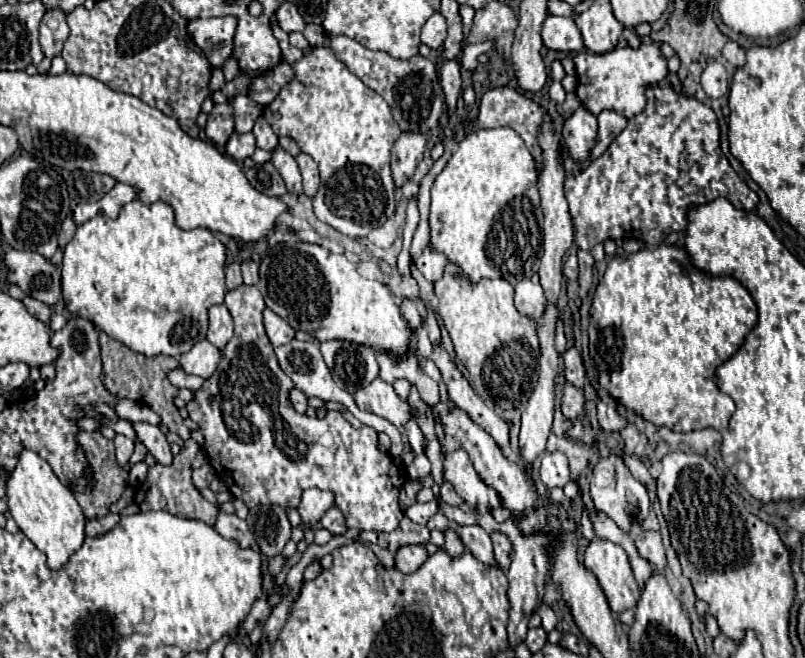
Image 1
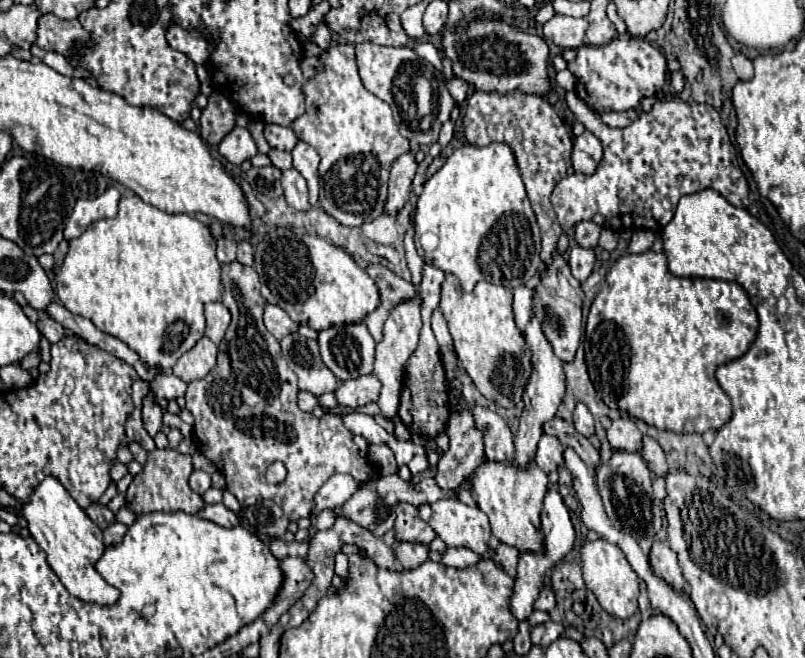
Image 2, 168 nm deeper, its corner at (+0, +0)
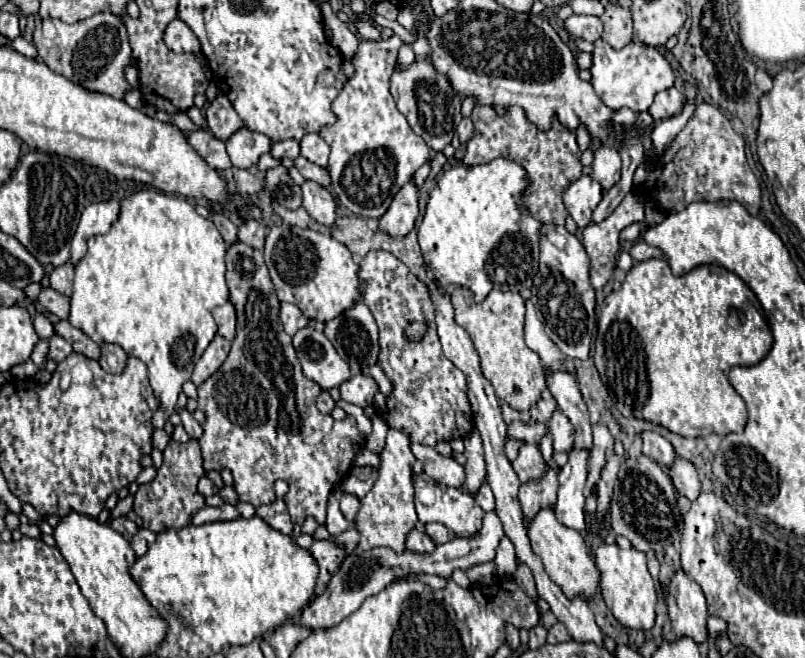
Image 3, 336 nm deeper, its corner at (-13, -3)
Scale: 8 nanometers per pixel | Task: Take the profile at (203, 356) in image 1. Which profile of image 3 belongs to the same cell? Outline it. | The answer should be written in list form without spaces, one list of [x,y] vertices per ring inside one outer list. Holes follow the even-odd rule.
[[[217,334],[217,336],[211,340],[211,344],[207,346],[207,350],[203,352],[203,356],[199,358],[199,362],[195,364],[191,382],[193,382],[195,386],[199,386],[199,384],[203,384],[213,372],[217,372],[219,366],[223,364],[223,360],[227,358],[229,348],[231,348],[231,342]]]

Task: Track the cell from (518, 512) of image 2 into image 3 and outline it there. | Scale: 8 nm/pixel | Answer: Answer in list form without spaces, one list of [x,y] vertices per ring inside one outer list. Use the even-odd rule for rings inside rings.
[[[543,508],[535,516],[535,520],[531,520],[531,524],[527,526],[527,534],[529,534],[529,540],[531,540],[533,552],[543,560],[545,572],[563,590],[563,594],[567,598],[577,598],[577,596],[579,598],[593,598],[593,594],[597,592],[601,574],[599,574],[595,560],[587,552],[583,536],[577,530],[561,526],[557,522],[553,510]]]

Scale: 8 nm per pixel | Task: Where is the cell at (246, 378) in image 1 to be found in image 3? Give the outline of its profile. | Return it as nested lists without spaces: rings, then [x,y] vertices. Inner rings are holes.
[[[235,240],[233,244],[227,246],[225,264],[229,300],[237,310],[237,334],[223,366],[197,388],[199,390],[197,404],[205,412],[205,422],[201,424],[203,436],[199,438],[203,468],[205,470],[229,468],[235,480],[235,492],[239,494],[239,500],[249,502],[253,506],[271,504],[275,500],[273,484],[275,480],[281,478],[289,484],[285,504],[291,514],[291,520],[295,524],[303,524],[307,516],[315,516],[319,524],[325,524],[327,498],[353,466],[353,456],[359,452],[359,448],[363,448],[365,440],[359,434],[357,424],[351,416],[339,422],[331,414],[323,416],[317,410],[315,400],[321,394],[321,386],[303,376],[301,364],[291,344],[291,336],[283,330],[279,322],[279,300],[269,270],[263,262],[263,250],[255,250],[243,244],[241,240]]]

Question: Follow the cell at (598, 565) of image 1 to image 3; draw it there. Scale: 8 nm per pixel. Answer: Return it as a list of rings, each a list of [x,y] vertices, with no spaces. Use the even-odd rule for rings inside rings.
[[[601,544],[595,550],[595,564],[601,570],[601,594],[613,616],[625,628],[651,630],[655,624],[657,592],[655,592],[655,582],[647,570],[645,554],[635,548],[621,550],[617,544]]]

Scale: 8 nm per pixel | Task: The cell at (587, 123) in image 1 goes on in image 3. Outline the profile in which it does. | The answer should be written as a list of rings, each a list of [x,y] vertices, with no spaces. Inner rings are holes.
[[[601,146],[595,150],[595,160],[593,160],[593,172],[591,178],[597,180],[603,188],[603,194],[621,178],[621,158],[615,148]]]

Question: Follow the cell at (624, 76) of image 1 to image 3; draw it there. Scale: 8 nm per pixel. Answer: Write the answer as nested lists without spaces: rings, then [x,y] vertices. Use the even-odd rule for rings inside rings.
[[[595,40],[593,50],[593,66],[591,66],[591,84],[595,94],[613,110],[631,108],[633,112],[649,110],[657,92],[673,86],[675,74],[667,58],[653,46],[645,46],[641,42],[631,42],[621,50],[613,50],[603,40]]]

